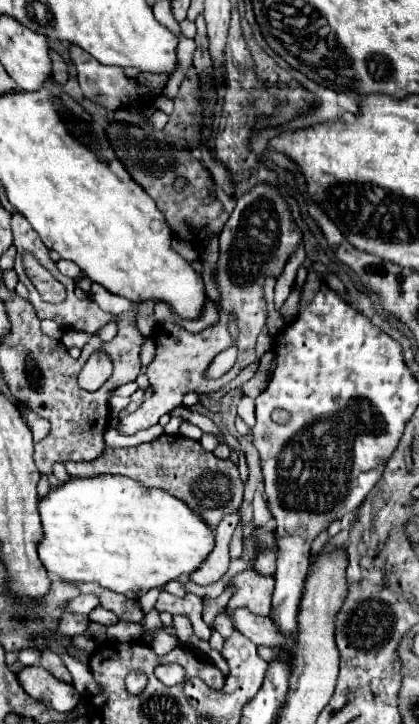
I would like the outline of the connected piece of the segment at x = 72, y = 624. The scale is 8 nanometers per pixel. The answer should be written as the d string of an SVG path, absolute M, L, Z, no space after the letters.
M62 614L60 622L58 622L58 630L62 634L68 634L68 636L84 634L86 624L88 624L88 616L82 616L82 614Z

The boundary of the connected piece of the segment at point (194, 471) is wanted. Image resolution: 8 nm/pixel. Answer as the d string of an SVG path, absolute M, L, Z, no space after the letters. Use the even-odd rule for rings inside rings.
M162 434L154 442L140 444L134 448L108 448L104 454L92 462L66 462L70 476L94 476L94 474L120 474L138 480L148 488L162 488L186 502L188 508L200 516L212 530L220 524L226 514L238 512L242 504L244 482L240 478L238 466L228 458L220 460L212 452L206 452L200 442L184 436ZM172 470L176 486L172 486Z

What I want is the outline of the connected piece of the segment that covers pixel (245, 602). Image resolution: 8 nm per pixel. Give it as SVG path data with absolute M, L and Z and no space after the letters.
M248 568L234 578L228 580L226 584L232 588L232 598L228 602L228 608L234 610L238 606L250 608L254 614L268 616L270 612L270 602L272 602L272 592L274 592L274 578L266 578L258 574L254 568Z

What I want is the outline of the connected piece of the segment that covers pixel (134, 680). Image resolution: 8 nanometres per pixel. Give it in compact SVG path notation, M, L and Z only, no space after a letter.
M132 674L130 678L126 678L126 688L136 694L136 692L142 692L142 688L146 686L146 676L142 674Z

